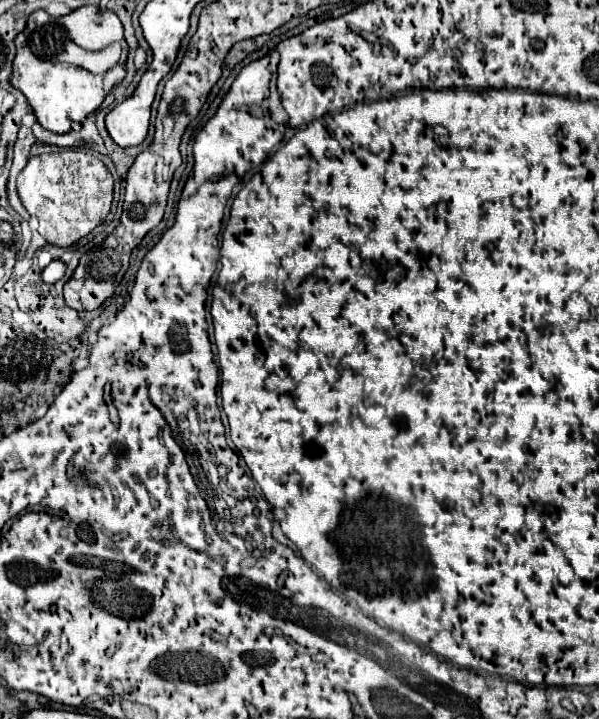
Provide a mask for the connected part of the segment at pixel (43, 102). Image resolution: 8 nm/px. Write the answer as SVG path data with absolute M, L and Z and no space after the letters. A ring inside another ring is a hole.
M83 5L69 15L51 17L45 11L35 11L27 19L27 27L17 35L17 55L13 61L11 85L19 89L31 105L37 121L53 131L67 133L71 121L83 121L89 113L99 109L105 95L125 77L125 67L117 61L109 69L91 69L75 63L75 47L85 53L97 53L111 43L123 45L123 63L127 59L127 43L123 39L123 25L111 11L103 11L95 5ZM115 69L115 71L113 71Z

